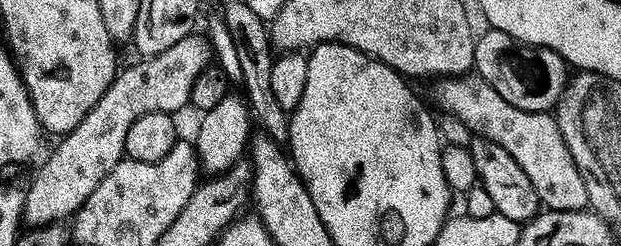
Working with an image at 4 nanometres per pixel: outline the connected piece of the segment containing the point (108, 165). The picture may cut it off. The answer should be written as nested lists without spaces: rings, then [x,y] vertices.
[[[195,32],[184,40],[180,40],[180,44],[172,44],[172,48],[168,48],[168,52],[160,52],[151,58],[142,58],[135,66],[130,66],[127,70],[126,67],[119,69],[114,82],[88,112],[88,116],[84,116],[84,120],[80,120],[80,124],[72,132],[63,134],[57,139],[58,147],[51,152],[50,159],[35,172],[34,179],[30,182],[30,188],[28,187],[25,191],[23,223],[30,228],[53,226],[77,214],[79,208],[88,200],[88,196],[92,196],[92,192],[96,192],[100,180],[104,180],[104,176],[108,176],[108,172],[112,172],[112,168],[116,168],[116,164],[123,161],[126,153],[128,128],[132,128],[132,124],[136,124],[136,120],[140,120],[140,116],[148,116],[152,112],[174,116],[177,115],[177,110],[187,109],[190,106],[192,84],[196,84],[198,77],[205,70],[211,69],[211,66],[210,43],[201,33]]]

